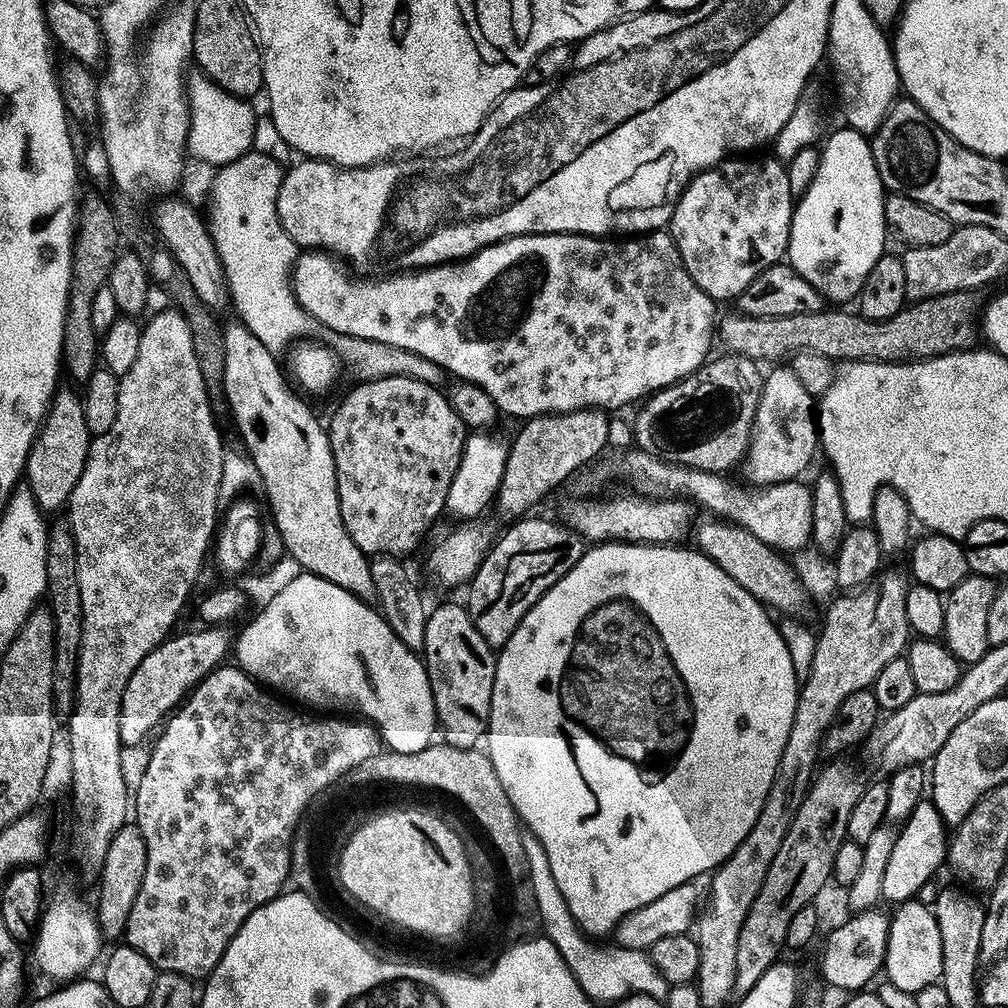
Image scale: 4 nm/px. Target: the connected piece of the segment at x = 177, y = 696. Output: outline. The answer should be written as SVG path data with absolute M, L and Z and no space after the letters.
M206 626L196 632L171 635L135 668L123 690L120 703L119 736L125 746L138 745L185 699L213 669L219 667L232 648L232 634L224 626Z

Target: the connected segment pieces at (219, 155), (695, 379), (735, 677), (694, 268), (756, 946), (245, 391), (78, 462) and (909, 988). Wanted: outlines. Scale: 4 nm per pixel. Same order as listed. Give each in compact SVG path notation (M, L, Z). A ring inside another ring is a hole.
M203 74L189 75L186 80L188 94L188 146L187 155L204 164L223 166L234 162L240 156L253 151L252 139L256 136L256 112L251 108L247 99L230 94L219 88L209 76Z
M720 356L701 364L676 384L651 393L639 405L641 408L632 424L635 447L671 464L684 464L703 472L731 473L731 468L735 464L737 467L748 451L749 440L744 436L744 402L759 402L764 384L759 366L748 356Z
M615 542L589 547L582 552L577 564L560 581L554 582L534 602L533 608L521 619L520 625L510 634L509 640L499 649L496 656L496 677L492 687L492 705L490 706L490 718L486 733L486 745L488 744L486 755L490 758L490 762L498 774L498 782L502 782L502 786L514 806L516 815L520 817L523 827L527 831L533 832L542 842L542 847L546 850L546 855L550 860L550 869L554 874L554 879L570 908L570 912L573 914L573 918L592 938L600 938L598 936L604 936L607 932L609 935L626 914L654 902L654 898L662 898L662 894L674 890L674 886L695 881L697 879L695 876L700 876L703 872L705 874L711 873L728 859L728 855L740 845L742 838L746 838L750 826L754 826L754 822L762 810L762 804L772 785L776 767L782 758L782 752L790 734L790 726L794 722L798 681L790 653L786 648L786 642L783 641L782 634L779 633L774 620L768 617L770 615L769 609L759 600L755 600L734 578L722 571L714 561L709 560L701 551L691 548L691 552L690 549L684 547L688 546L617 544Z
M768 154L760 160L725 158L706 172L697 172L674 206L670 235L684 269L696 285L717 302L739 297L762 270L781 263L788 251L794 197L790 192L785 161Z
M836 758L833 764L828 764L819 769L815 773L812 781L812 787L808 789L806 798L802 802L802 806L798 810L798 814L794 818L794 822L790 822L790 830L786 830L786 838L782 838L782 846L778 850L778 854L774 854L774 862L770 862L770 870L766 870L766 878L762 890L758 890L758 898L754 898L754 902L750 906L750 910L746 914L746 922L742 922L742 934L738 934L738 966L736 967L736 992L743 994L754 986L761 978L768 967L781 959L780 951L785 951L786 948L786 930L790 927L790 918L794 918L795 912L802 910L802 906L813 903L817 898L816 895L823 890L832 880L832 871L834 870L834 857L838 854L838 846L842 846L842 842L848 839L848 823L850 822L850 813L853 812L855 804L858 803L858 798L864 793L866 787L865 781L860 781L856 774L856 768L852 764L847 764L844 758Z
M235 326L225 331L224 347L226 349L226 359L224 363L224 390L225 398L228 400L229 410L231 412L231 423L236 423L236 428L240 431L240 436L244 439L243 447L246 449L250 461L256 468L256 476L258 480L264 483L264 492L268 495L268 504L272 507L271 523L276 526L278 534L281 535L281 540L284 543L284 551L288 556L292 555L298 563L301 564L303 571L310 576L317 576L326 582L334 582L334 586L342 586L342 590L346 590L350 594L354 594L359 600L365 602L372 602L376 599L376 592L374 588L373 579L371 577L371 566L369 557L365 556L362 550L358 550L358 546L354 546L354 538L350 538L350 534L346 534L344 523L342 522L342 510L340 509L340 499L338 498L338 478L334 470L334 454L330 450L330 438L328 437L327 427L322 423L318 417L312 413L312 408L306 401L302 400L289 386L289 377L283 376L277 360L279 360L275 353L267 350L266 346L262 345L256 335L247 331L242 326Z
M61 387L44 413L44 422L28 449L28 460L24 464L26 486L41 512L51 514L67 505L74 486L78 486L78 478L82 478L82 470L88 461L89 443L83 399L77 393L75 396L70 389Z
M919 899L905 900L899 905L896 913L891 913L889 919L888 945L885 948L883 971L888 971L887 983L898 986L898 990L915 993L926 986L937 983L943 974L942 970L942 939L939 934L938 922L933 909L926 903L919 904Z

